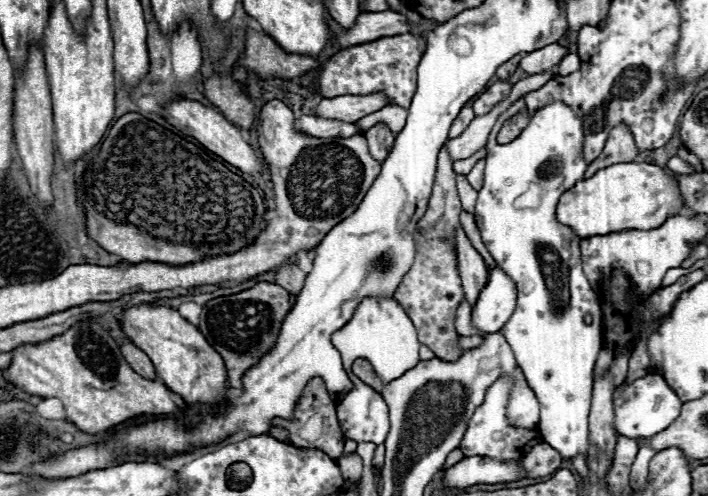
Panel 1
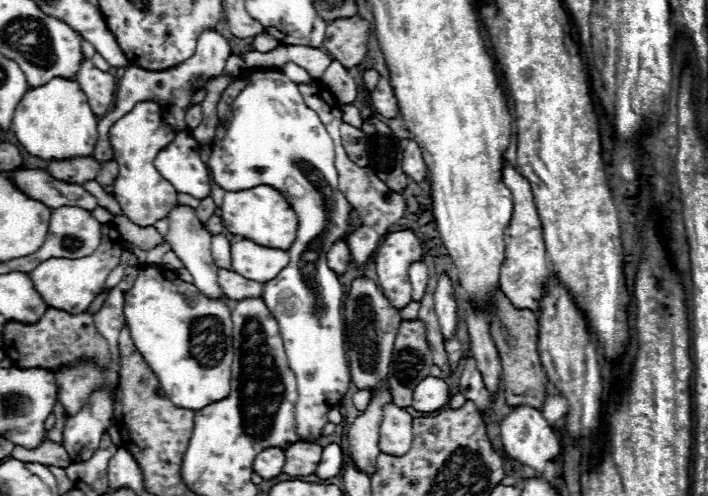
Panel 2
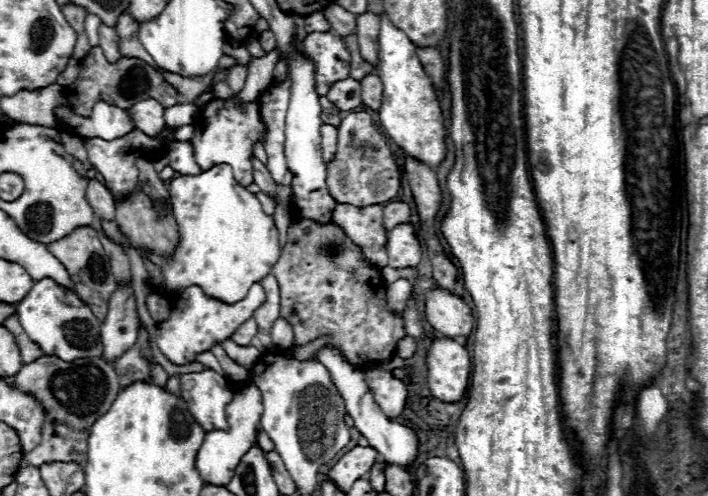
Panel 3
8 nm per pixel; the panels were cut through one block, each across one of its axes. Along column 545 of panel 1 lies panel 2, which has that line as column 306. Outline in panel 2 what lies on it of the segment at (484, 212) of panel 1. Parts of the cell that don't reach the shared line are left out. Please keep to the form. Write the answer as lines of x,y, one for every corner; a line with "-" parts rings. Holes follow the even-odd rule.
260,70
260,72
252,72
252,80
248,82
248,86
236,96
236,100
232,102
232,120
230,120
230,126
224,130
224,128
218,128
216,132
216,138
212,142
212,156
210,156
210,162
208,162
208,170
210,170
210,176
212,180
224,188
224,190
248,190
248,188
254,188
254,186
274,186
274,190
278,190
286,202
290,202
290,208
294,208
294,212
298,214
298,230
296,230
296,240
292,242
288,254
290,254
290,264
280,270
278,278
274,278
274,282
266,282
264,286
264,302
270,310
270,314
274,314
274,318
278,320
278,326
280,326
280,336
282,336
282,342
284,342
284,348
286,348
286,356
288,356
288,364
290,364
290,370
294,372
296,376
296,382
298,382
298,404
296,404
296,420
298,420
298,434
304,442
314,442
316,438
320,438
320,428
328,422
326,414
328,410
340,406
344,394
348,392
348,386
350,386
350,368
348,368
348,362
346,362
346,352
344,352
344,322
342,322
342,284
338,280
338,276
328,268
328,262
326,262
326,254
330,250
330,246
338,240
346,240
350,236
350,214
352,214
352,206
350,202
346,200
344,194
340,194
338,190
338,172
334,168
334,144
332,144
332,138
328,136
324,124
320,122
318,114
314,110
310,110
300,92
298,92
298,84
292,82
290,78
286,78
280,70

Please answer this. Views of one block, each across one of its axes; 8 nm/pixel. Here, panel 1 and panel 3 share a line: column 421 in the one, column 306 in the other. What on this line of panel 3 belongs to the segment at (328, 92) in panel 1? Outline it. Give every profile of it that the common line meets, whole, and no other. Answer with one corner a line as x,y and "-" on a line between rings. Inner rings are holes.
332,32
308,34
300,52
314,62
314,88
318,96
326,96
330,86
350,72
350,52
342,38

